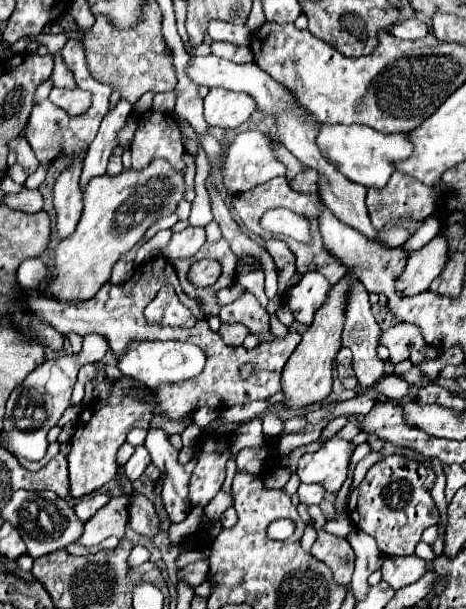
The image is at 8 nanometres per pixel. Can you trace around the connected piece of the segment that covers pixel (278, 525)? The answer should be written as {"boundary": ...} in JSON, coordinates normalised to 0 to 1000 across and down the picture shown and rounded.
{"boundary":[[[599,852],[584,857],[573,867],[573,878],[588,887],[612,887],[627,878],[631,859],[620,852]]]}

